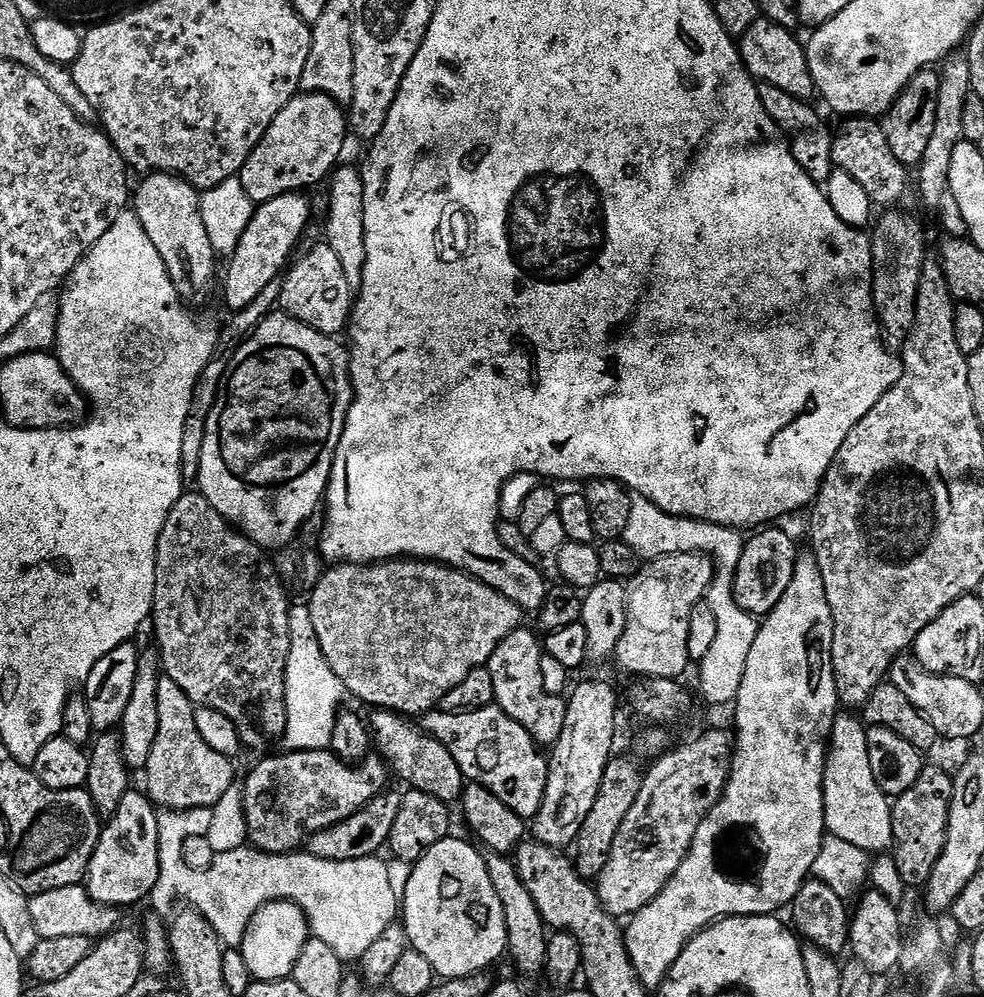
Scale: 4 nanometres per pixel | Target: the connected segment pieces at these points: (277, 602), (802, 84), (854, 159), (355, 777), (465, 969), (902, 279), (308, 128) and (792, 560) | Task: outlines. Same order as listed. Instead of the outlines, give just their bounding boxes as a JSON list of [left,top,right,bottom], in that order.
[[150,490,290,748],[739,18,817,101],[832,118,909,206],[242,750,389,853],[402,838,508,980],[870,210,926,345],[239,91,350,205],[736,526,798,618]]

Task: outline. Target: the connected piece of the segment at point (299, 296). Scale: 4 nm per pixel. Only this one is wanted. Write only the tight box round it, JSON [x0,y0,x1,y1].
[279,242,354,338]

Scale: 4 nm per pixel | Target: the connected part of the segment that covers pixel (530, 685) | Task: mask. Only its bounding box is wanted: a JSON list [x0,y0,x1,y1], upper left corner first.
[486,626,568,746]

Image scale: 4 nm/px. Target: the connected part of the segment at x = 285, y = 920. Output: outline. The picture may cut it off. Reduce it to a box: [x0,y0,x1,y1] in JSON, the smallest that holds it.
[242,900,309,981]

